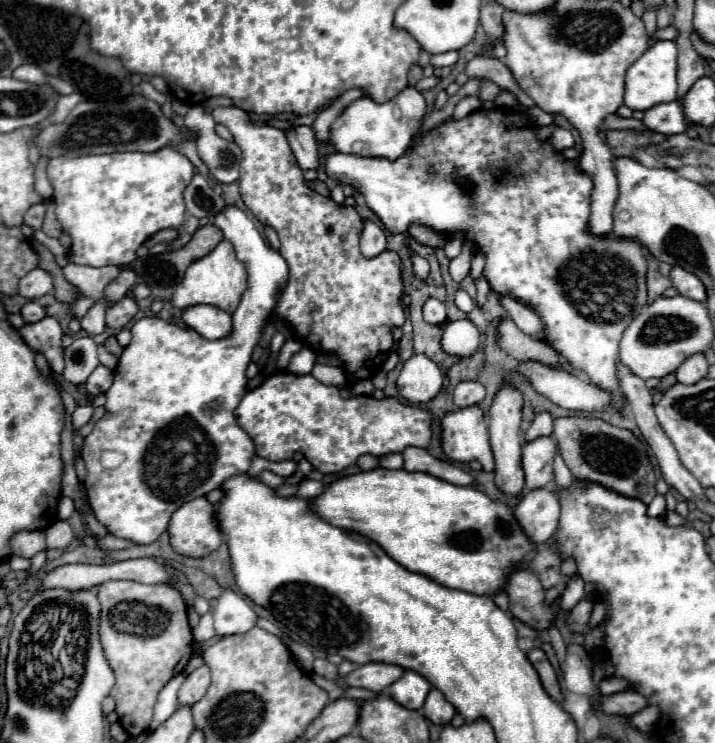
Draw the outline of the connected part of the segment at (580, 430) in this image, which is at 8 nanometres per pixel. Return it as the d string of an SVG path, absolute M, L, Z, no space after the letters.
M564 417L554 421L552 437L558 441L560 455L576 479L596 481L626 497L636 497L646 505L654 499L656 475L648 459L646 447L632 431L614 427L602 419L592 417Z

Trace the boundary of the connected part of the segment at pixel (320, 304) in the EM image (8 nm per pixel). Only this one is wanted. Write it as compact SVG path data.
M216 107L210 111L210 115L216 123L222 123L230 129L236 145L242 149L238 181L242 199L246 207L256 215L256 219L260 219L260 223L276 229L280 237L280 255L290 267L288 285L284 287L274 313L288 321L290 329L294 331L294 339L316 351L336 353L344 361L348 381L368 379L376 375L390 353L388 349L392 347L392 327L402 327L404 323L404 311L400 305L400 257L392 251L384 251L372 261L362 257L358 239L364 221L354 207L338 205L330 197L322 197L304 185L302 171L296 163L294 153L288 147L284 131L272 125L256 125L250 115L240 107Z

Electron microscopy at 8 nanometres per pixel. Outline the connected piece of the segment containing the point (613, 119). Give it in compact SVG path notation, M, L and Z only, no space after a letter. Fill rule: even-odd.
M612 113L600 123L600 131L608 131L608 129L644 129L644 125L638 119L624 119Z

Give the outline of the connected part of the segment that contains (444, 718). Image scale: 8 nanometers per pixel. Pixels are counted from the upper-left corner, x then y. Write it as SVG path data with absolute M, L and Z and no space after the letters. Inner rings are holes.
M432 689L428 693L422 711L436 725L448 725L450 719L456 715L456 709L444 699L444 695L438 689Z

